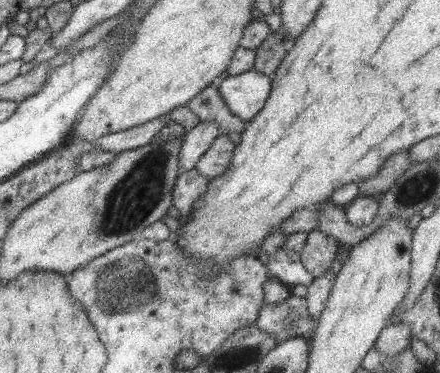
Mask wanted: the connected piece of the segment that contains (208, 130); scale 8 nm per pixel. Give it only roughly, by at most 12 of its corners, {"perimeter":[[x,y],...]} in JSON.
{"perimeter":[[200,120],[182,136],[178,172],[193,169],[219,134]]}

